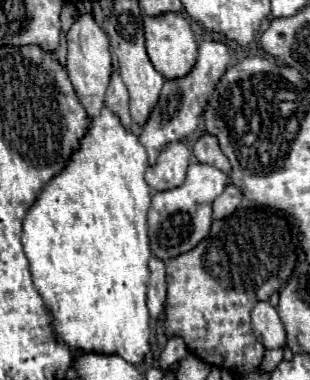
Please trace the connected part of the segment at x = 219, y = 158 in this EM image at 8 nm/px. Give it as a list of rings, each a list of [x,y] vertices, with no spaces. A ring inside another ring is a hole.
[[[202,134],[194,144],[194,156],[202,164],[212,164],[224,172],[230,172],[230,162],[218,146],[218,138],[212,134]]]

